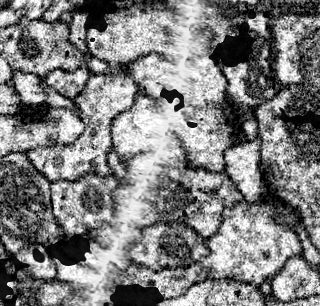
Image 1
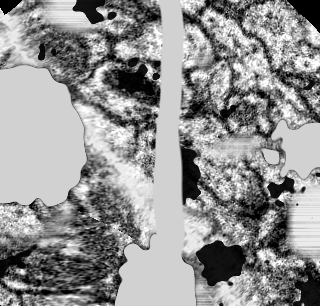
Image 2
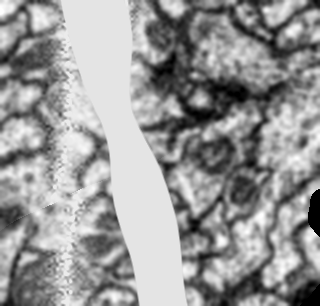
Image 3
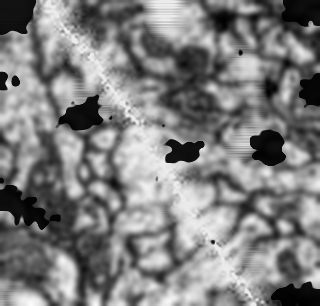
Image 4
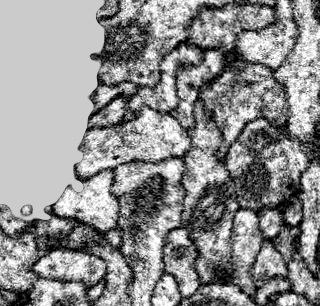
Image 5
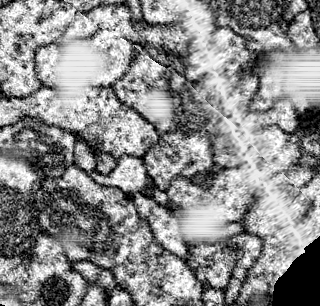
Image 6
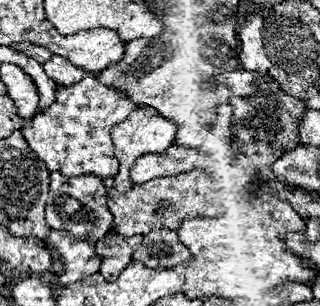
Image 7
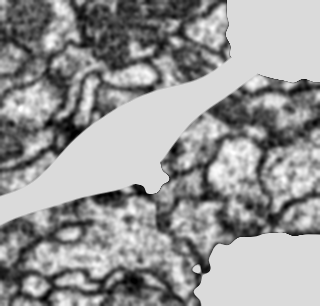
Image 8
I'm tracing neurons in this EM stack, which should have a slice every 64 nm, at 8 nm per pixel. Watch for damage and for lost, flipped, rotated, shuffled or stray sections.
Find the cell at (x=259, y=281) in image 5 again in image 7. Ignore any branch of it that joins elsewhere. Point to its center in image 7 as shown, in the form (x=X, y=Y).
(x=36, y=297)

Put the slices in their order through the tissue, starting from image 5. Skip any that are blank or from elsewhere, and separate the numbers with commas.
5, 4, 6, 1, 3, 7, 2, 8

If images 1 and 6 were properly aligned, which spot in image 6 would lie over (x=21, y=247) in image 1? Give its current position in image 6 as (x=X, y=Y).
(x=293, y=11)

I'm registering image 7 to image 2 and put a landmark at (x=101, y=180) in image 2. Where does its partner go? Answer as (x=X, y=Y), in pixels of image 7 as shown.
(x=137, y=109)

